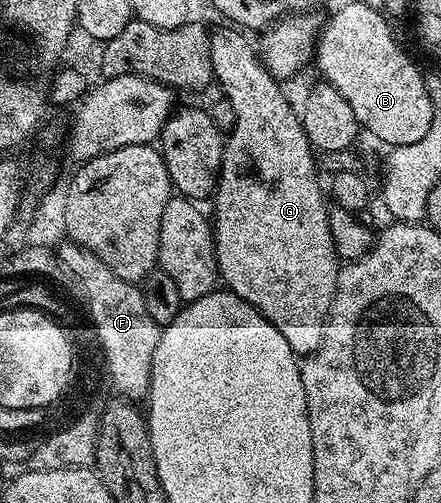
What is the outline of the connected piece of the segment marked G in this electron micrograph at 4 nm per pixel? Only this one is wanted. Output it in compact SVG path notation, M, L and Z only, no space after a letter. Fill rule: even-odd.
M221 24L225 26L212 27L209 30L209 47L211 48L211 68L216 85L221 85L220 93L231 100L231 108L235 108L237 123L234 124L231 133L228 135L223 160L221 161L221 172L217 176L217 189L211 195L213 202L213 214L211 213L211 225L213 227L213 243L217 253L217 273L220 281L227 287L229 293L239 296L251 308L255 308L264 318L279 332L283 332L283 340L291 344L291 348L299 356L308 356L316 352L321 347L321 341L325 335L325 320L329 316L329 309L333 303L333 297L337 291L337 276L339 273L339 259L333 241L331 240L331 230L327 224L327 198L321 195L321 182L316 164L314 162L315 151L309 145L305 129L301 126L301 119L296 109L289 107L289 102L285 99L285 94L281 91L282 83L274 78L261 61L258 51L249 43L250 35L242 32L232 24Z

